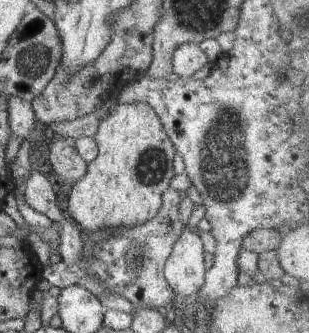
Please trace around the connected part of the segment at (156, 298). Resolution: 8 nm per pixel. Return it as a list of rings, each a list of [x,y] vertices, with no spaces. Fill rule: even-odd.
[[[169,187],[161,195],[161,208],[156,217],[142,225],[136,225],[132,231],[100,229],[93,231],[93,233],[84,234],[82,263],[106,263],[106,265],[120,267],[116,271],[102,269],[98,273],[92,273],[94,287],[90,287],[90,291],[94,291],[95,296],[106,295],[108,291],[119,292],[132,303],[135,309],[139,306],[170,308],[174,305],[176,295],[164,277],[164,268],[175,241],[180,237],[185,227],[178,212],[180,201],[179,192]]]

